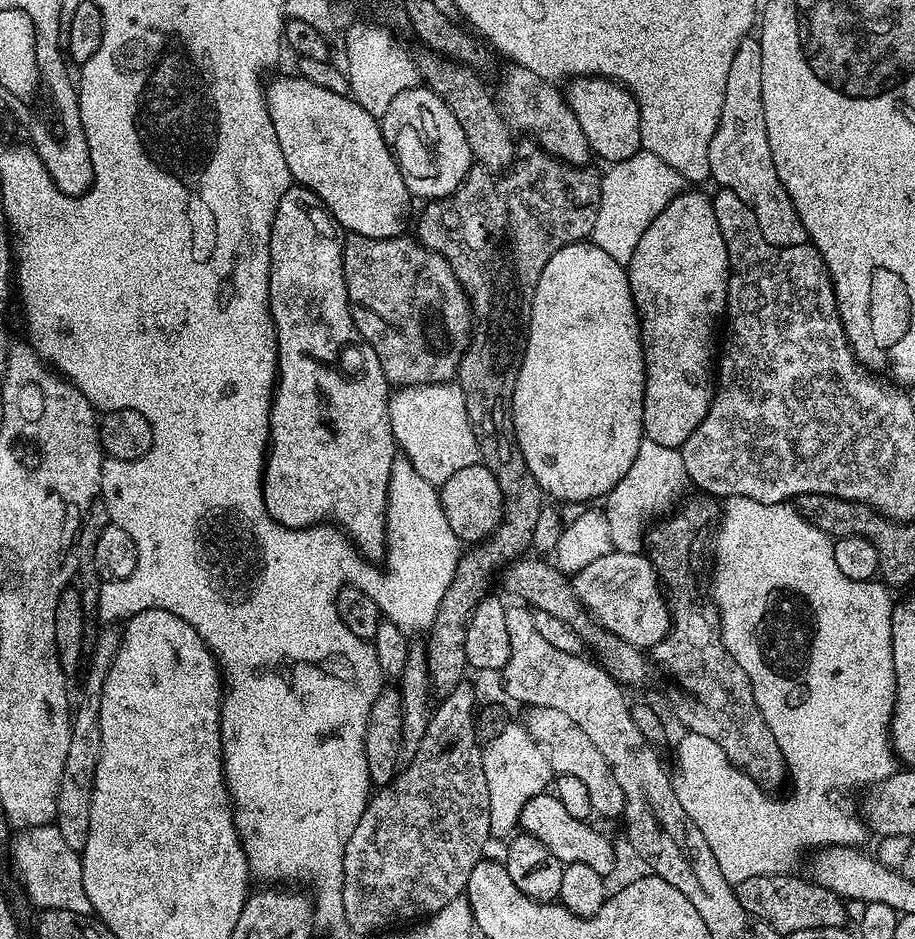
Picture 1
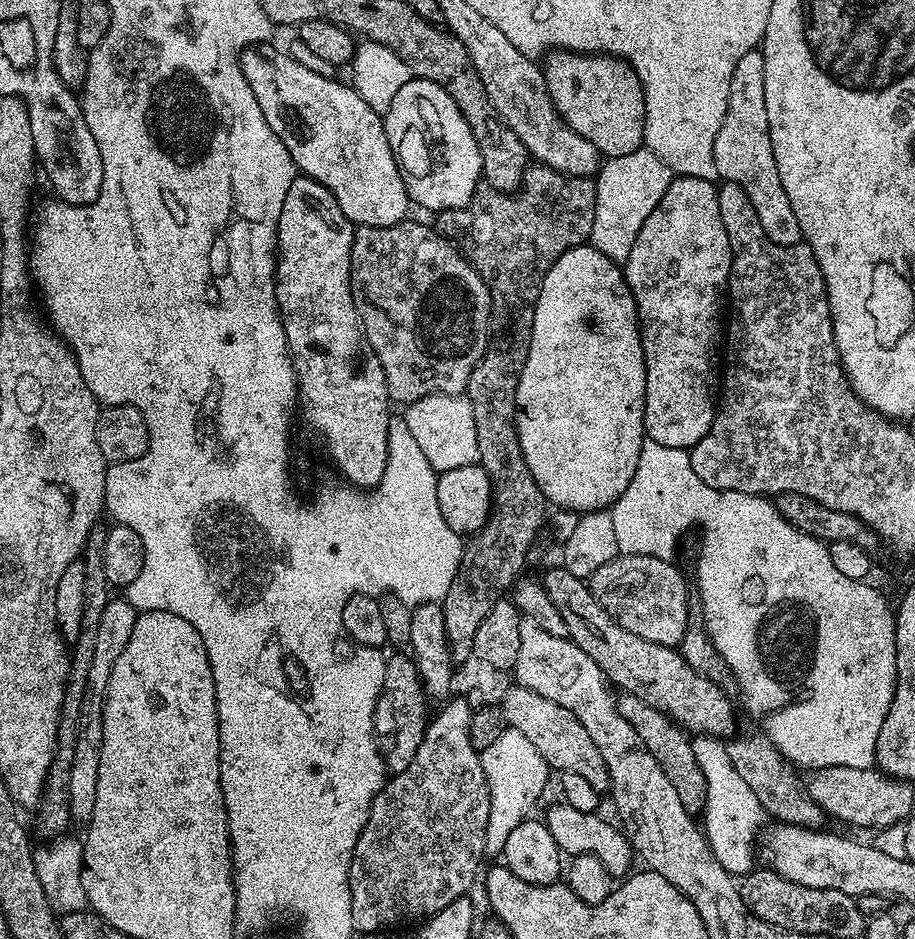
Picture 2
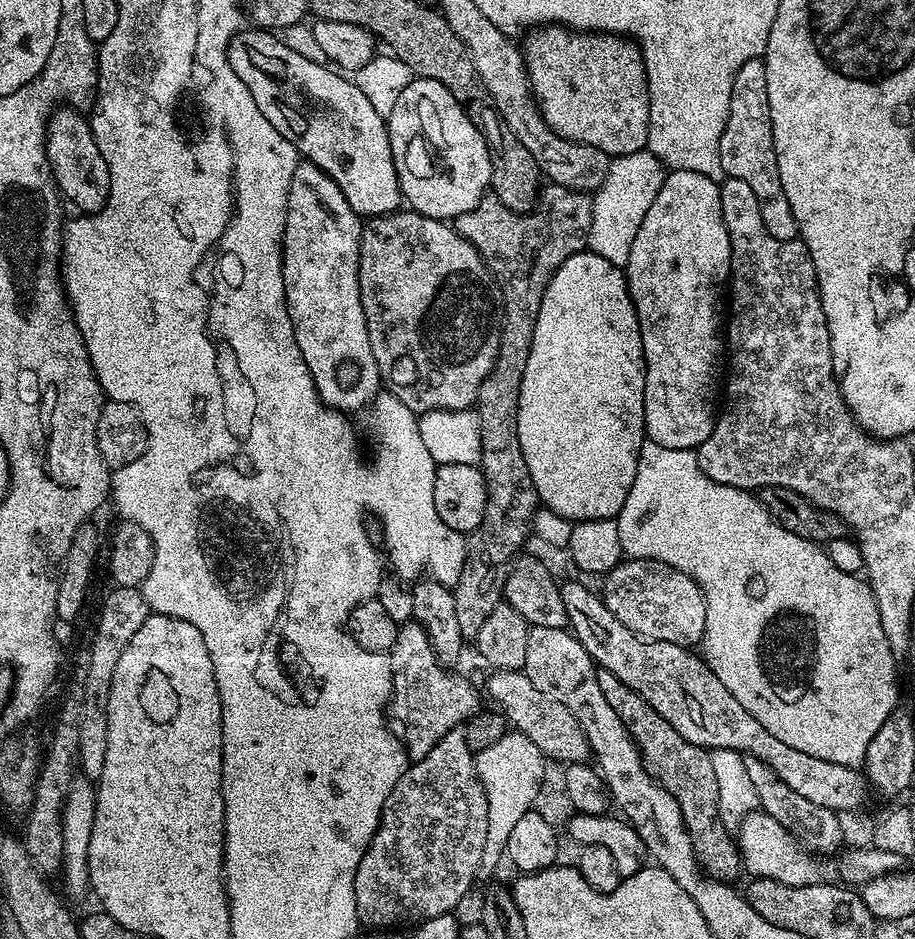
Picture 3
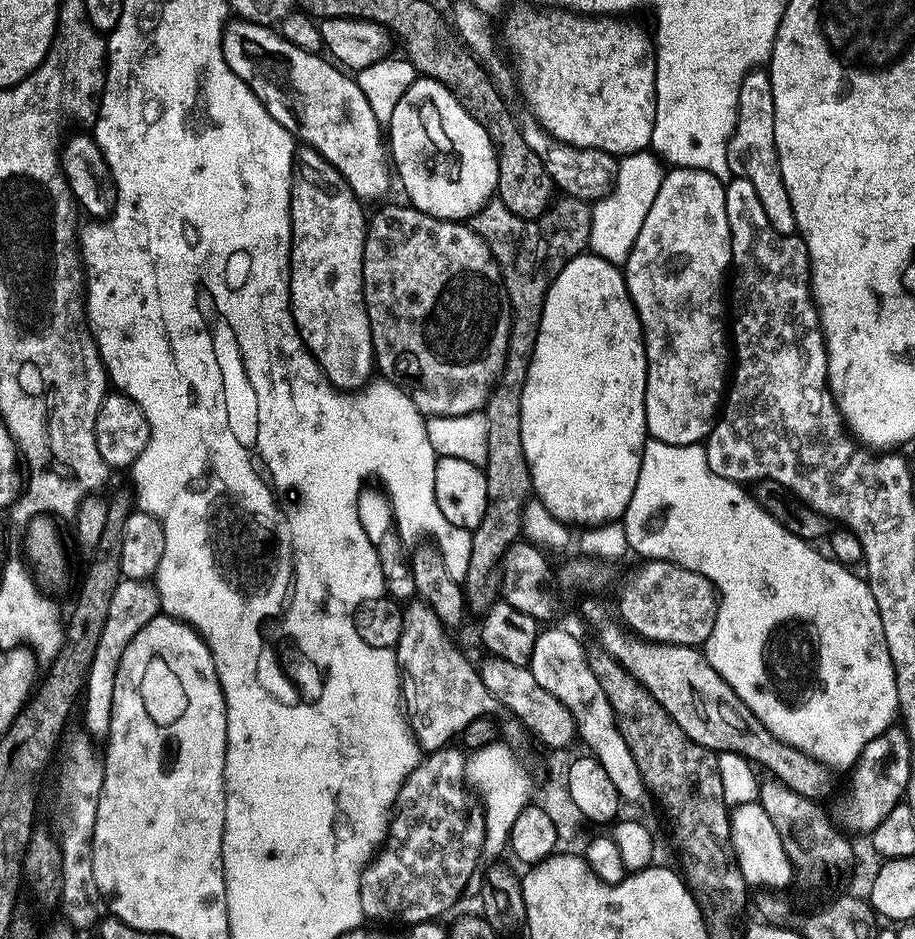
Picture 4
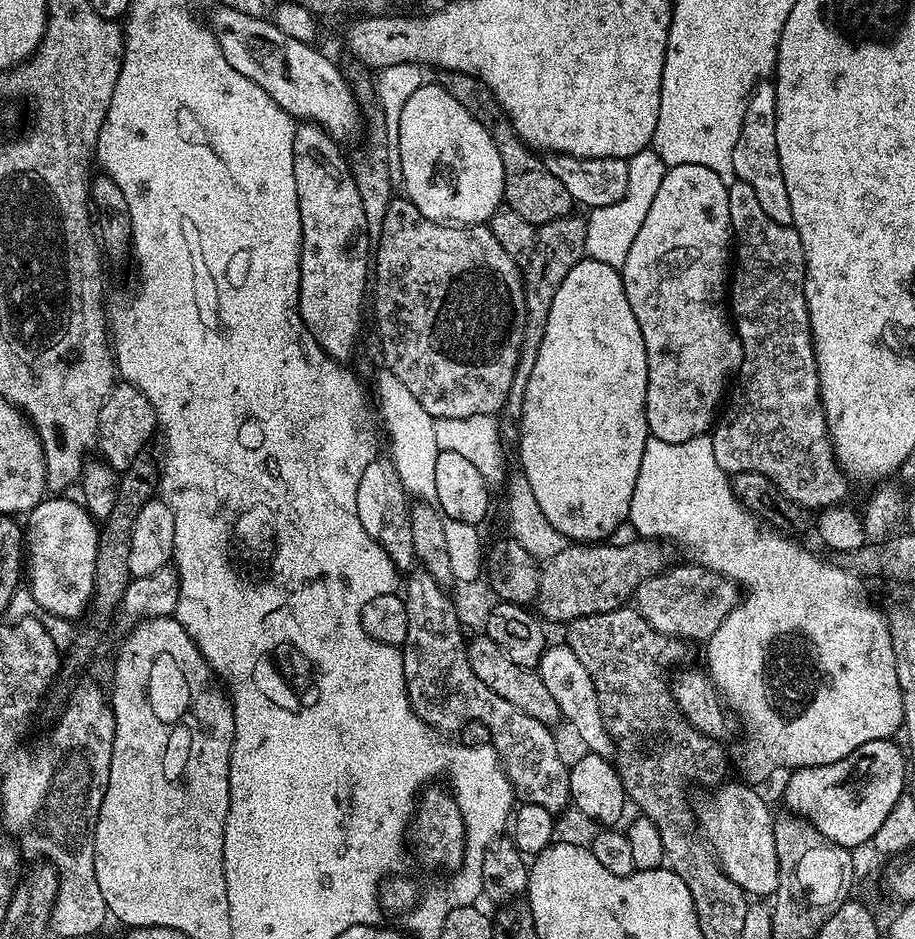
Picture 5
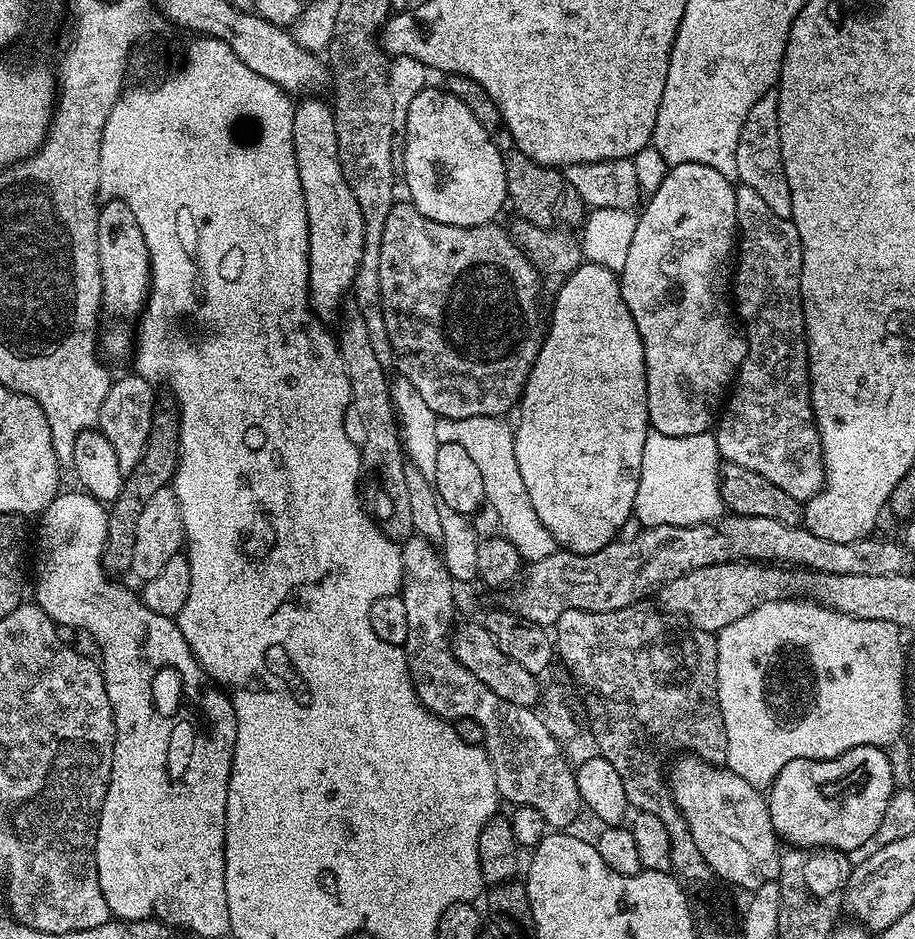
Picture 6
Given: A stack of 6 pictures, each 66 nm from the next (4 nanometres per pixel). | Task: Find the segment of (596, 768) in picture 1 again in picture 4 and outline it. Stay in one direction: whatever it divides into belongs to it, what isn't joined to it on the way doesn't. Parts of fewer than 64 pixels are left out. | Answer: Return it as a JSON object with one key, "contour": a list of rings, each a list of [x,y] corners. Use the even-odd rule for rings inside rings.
{"contour":[[[487,655],[486,660],[479,663],[478,671],[482,678],[483,685],[486,686],[507,711],[510,710],[542,743],[547,749],[567,747],[576,736],[576,723],[573,722],[573,715],[568,707],[562,705],[554,695],[542,688],[535,681],[531,667],[527,665],[517,666],[505,659],[494,655]]]}

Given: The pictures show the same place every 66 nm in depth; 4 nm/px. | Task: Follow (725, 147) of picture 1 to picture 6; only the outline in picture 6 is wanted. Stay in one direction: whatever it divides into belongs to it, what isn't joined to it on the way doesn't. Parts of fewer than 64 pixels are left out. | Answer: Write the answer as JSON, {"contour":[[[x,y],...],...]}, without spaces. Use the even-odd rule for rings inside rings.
{"contour":[[[778,91],[762,94],[762,98],[754,102],[750,114],[746,114],[746,122],[742,122],[742,130],[738,134],[736,157],[739,183],[756,191],[774,214],[791,217],[792,195],[786,182],[786,170],[782,166],[782,142],[778,130]]]}

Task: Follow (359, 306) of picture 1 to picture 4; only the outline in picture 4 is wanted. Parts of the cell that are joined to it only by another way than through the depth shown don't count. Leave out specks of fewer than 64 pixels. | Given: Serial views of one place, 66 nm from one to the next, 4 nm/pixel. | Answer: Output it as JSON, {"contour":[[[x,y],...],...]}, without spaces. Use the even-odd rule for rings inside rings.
{"contour":[[[404,202],[386,205],[367,226],[362,262],[364,301],[379,375],[399,384],[425,417],[481,411],[504,369],[512,329],[510,298],[490,246],[467,223],[439,220]]]}

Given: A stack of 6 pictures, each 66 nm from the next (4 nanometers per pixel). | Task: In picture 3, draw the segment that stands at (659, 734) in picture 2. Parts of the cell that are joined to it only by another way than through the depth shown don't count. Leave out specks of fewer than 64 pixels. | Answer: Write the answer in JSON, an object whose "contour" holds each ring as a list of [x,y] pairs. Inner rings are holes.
{"contour":[[[600,670],[596,677],[598,686],[602,686],[602,694],[606,694],[606,702],[614,706],[618,718],[622,718],[626,730],[632,735],[646,770],[672,795],[674,802],[678,802],[684,830],[694,846],[700,871],[713,880],[736,882],[742,873],[742,857],[739,847],[728,838],[729,829],[720,820],[718,779],[714,774],[711,751],[686,742],[686,738],[682,738],[682,734],[678,734],[678,730],[674,730],[674,726],[650,706],[650,702],[646,702],[646,698],[623,684],[613,672]]]}

